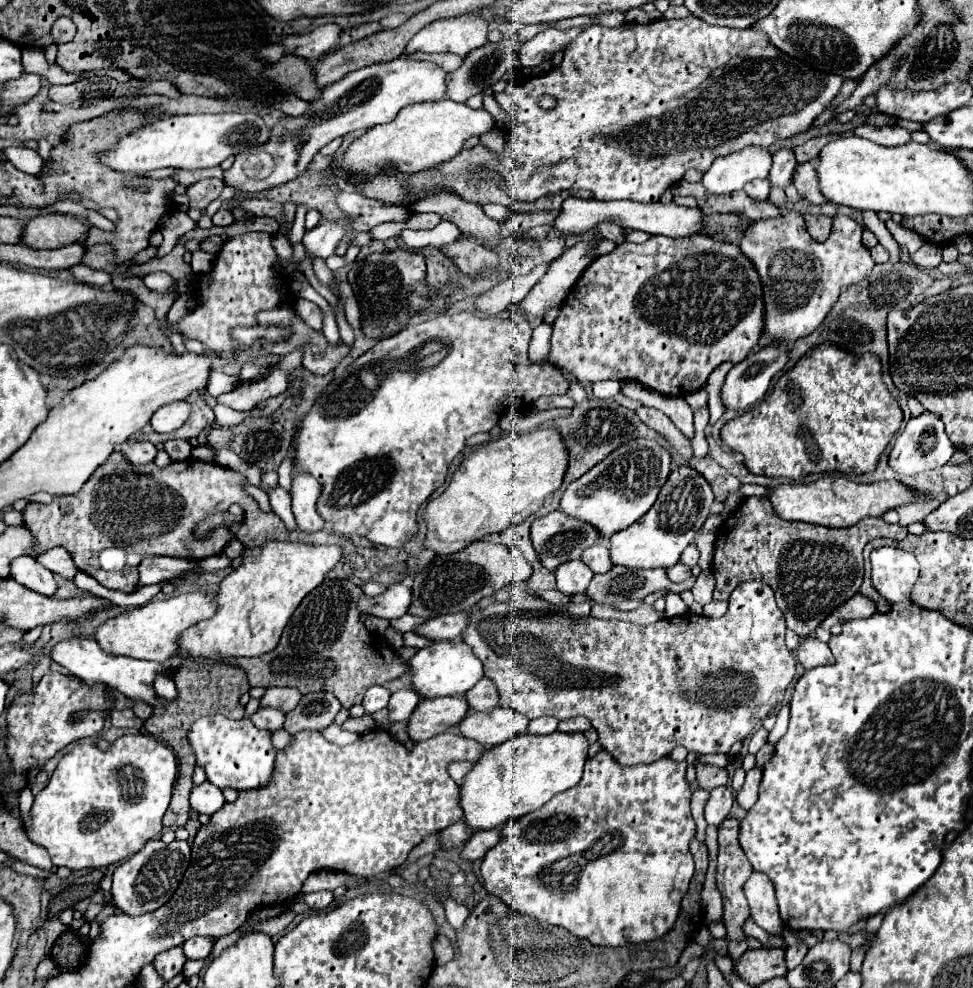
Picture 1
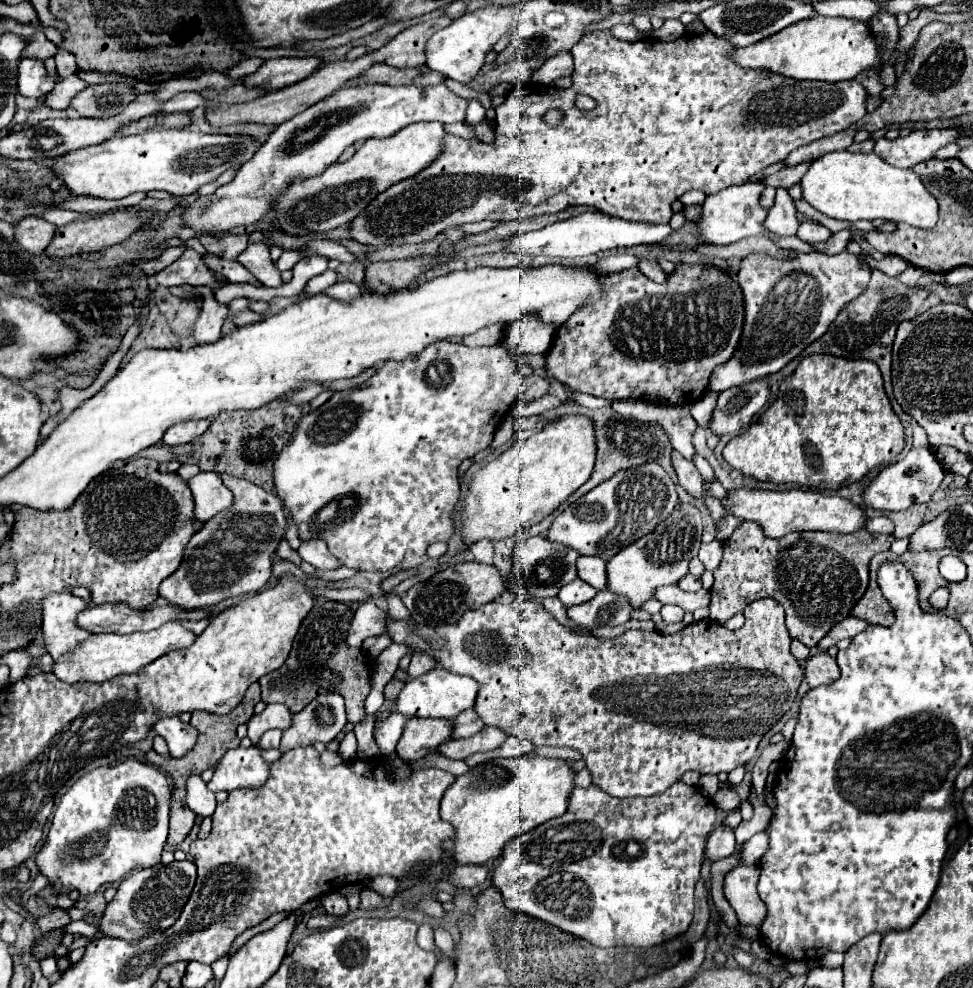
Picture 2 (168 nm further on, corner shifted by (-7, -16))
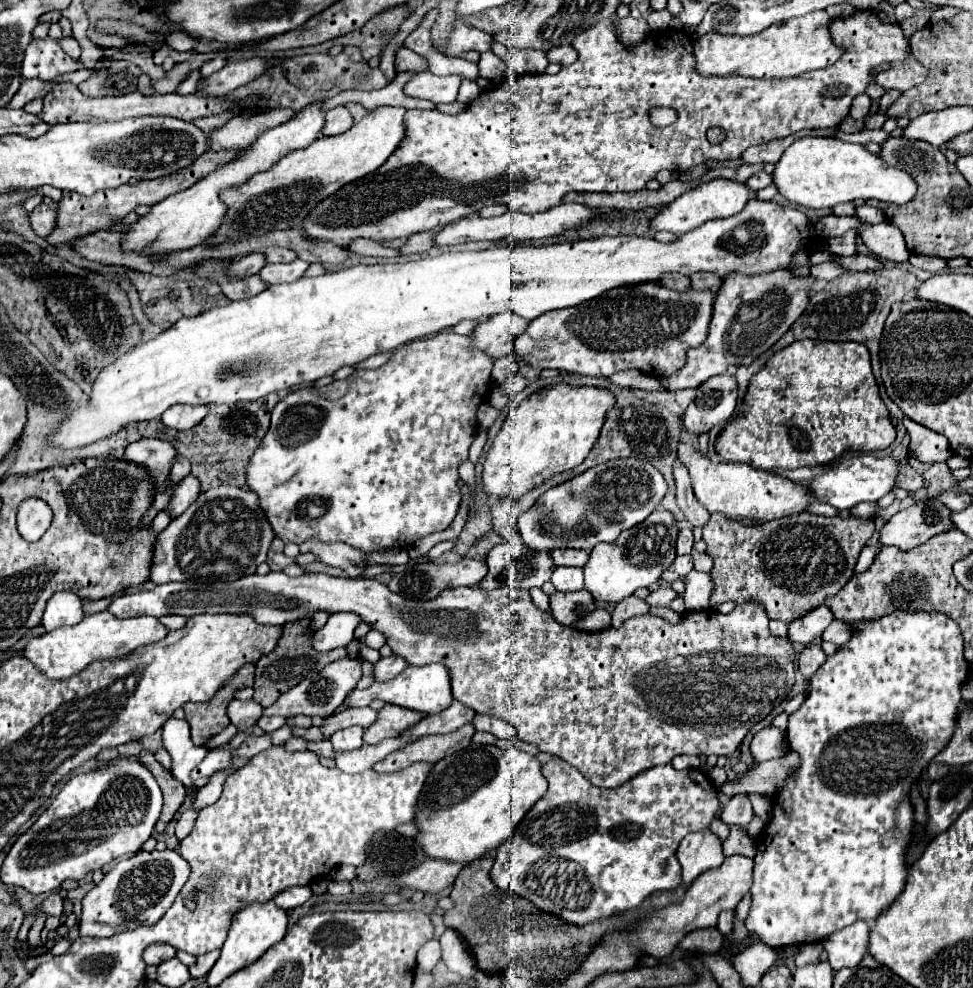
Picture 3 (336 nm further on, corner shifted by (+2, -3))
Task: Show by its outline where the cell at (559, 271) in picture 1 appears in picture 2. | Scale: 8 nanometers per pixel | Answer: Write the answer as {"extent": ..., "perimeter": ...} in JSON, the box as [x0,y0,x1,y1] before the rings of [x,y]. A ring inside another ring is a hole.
{"extent":[506,320,556,356],"perimeter":[[[518,320],[506,328],[506,346],[510,354],[524,356],[524,354],[544,354],[554,336],[556,328],[548,328],[548,324],[536,324],[536,320]]]}

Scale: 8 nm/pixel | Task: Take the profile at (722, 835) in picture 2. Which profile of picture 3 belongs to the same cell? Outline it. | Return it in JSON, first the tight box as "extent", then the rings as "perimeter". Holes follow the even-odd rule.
{"extent":[677,829,723,883],"perimeter":[[[711,829],[691,833],[681,841],[677,859],[683,867],[683,883],[691,883],[701,871],[715,869],[723,863],[721,839]]]}

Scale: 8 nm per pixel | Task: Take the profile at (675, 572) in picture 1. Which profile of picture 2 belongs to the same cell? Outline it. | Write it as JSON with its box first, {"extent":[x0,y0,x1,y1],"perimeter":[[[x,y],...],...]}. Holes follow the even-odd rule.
{"extent":[678,574,702,592],"perimeter":[[[686,574],[686,576],[678,582],[678,586],[680,586],[682,590],[686,590],[686,592],[696,592],[696,590],[702,588],[702,582],[700,582],[700,578],[696,578],[696,576],[692,576],[692,574]]]}

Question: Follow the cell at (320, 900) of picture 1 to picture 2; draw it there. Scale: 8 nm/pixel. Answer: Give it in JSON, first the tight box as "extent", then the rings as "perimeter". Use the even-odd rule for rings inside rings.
{"extent":[322,892,348,916],"perimeter":[[[338,892],[326,894],[326,896],[322,898],[322,906],[324,906],[324,910],[326,910],[328,914],[336,914],[336,916],[342,916],[342,914],[348,912],[348,902],[346,902],[346,898],[344,898],[342,894],[338,894]]]}

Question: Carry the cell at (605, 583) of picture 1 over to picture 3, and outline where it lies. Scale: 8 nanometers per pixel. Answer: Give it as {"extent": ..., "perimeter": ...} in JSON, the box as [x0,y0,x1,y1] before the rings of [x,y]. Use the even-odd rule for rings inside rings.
{"extent":[551,589,595,625],"perimeter":[[[581,589],[573,593],[553,593],[551,595],[551,615],[563,623],[563,625],[573,625],[575,621],[583,619],[587,613],[595,611],[595,597],[591,597],[591,591]]]}

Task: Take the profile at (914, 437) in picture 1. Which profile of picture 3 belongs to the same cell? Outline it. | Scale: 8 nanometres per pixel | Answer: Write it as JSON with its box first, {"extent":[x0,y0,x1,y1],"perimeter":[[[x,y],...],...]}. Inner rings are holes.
{"extent":[809,455,909,511],"perimeter":[[[859,455],[853,459],[841,461],[837,467],[815,477],[809,483],[809,487],[813,489],[813,495],[819,501],[829,503],[829,505],[843,511],[843,509],[851,509],[853,505],[857,505],[861,501],[879,501],[883,495],[887,495],[895,487],[897,477],[899,477],[905,463],[909,463],[909,457],[903,457],[897,461],[897,457],[893,457],[893,455],[883,457],[883,459],[873,457],[873,455]]]}

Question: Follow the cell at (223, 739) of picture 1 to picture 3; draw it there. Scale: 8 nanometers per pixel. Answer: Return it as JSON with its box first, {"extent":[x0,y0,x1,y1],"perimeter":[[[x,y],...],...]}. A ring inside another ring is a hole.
{"extent":[191,749,233,779],"perimeter":[[[213,749],[213,751],[209,751],[207,757],[191,771],[191,777],[193,779],[211,777],[217,771],[223,771],[223,769],[231,767],[231,757],[233,757],[231,749]]]}

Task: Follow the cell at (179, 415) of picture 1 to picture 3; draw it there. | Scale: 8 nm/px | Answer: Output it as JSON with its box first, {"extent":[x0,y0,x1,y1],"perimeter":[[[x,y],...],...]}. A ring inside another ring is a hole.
{"extent":[161,405,209,431],"perimeter":[[[175,405],[175,407],[169,407],[163,415],[161,415],[161,421],[165,427],[171,427],[171,429],[177,429],[177,431],[187,431],[187,429],[193,429],[199,421],[203,421],[203,417],[207,415],[209,407],[207,405]]]}

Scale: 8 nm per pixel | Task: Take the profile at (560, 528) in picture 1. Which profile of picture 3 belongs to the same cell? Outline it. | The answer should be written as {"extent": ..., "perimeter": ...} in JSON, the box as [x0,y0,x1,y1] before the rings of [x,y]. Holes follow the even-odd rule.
{"extent":[481,531,555,589],"perimeter":[[[519,531],[511,533],[509,539],[497,547],[493,547],[487,555],[487,575],[481,581],[481,589],[497,589],[497,587],[523,587],[523,589],[533,589],[533,587],[543,587],[551,579],[551,573],[555,569],[555,563],[551,563],[551,551],[531,551],[519,539]]]}

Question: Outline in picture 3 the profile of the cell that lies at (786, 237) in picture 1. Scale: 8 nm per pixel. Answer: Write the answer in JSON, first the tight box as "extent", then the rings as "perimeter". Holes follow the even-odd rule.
{"extent":[663,269,815,391],"perimeter":[[[793,269],[773,271],[771,275],[729,275],[717,293],[707,341],[687,351],[687,365],[675,375],[663,377],[663,387],[669,391],[695,389],[733,367],[751,365],[791,329],[799,315],[803,315],[813,283],[815,279],[811,275],[795,277]]]}

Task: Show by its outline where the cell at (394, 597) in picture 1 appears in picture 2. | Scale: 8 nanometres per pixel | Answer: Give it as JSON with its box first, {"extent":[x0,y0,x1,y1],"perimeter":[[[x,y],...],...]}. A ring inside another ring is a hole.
{"extent":[346,602,386,648],"perimeter":[[[364,602],[352,618],[352,624],[346,634],[346,644],[350,648],[358,648],[366,638],[380,636],[384,632],[386,632],[386,610],[378,608],[374,602]]]}

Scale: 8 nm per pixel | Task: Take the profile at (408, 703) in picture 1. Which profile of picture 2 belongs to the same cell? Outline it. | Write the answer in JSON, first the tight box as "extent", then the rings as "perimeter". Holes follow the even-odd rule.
{"extent":[374,712,406,754],"perimeter":[[[392,712],[386,720],[376,720],[376,726],[374,726],[374,738],[376,738],[376,744],[378,748],[382,750],[382,754],[392,754],[400,736],[402,736],[402,730],[404,730],[404,724],[406,724],[406,716],[400,716],[398,712]]]}

